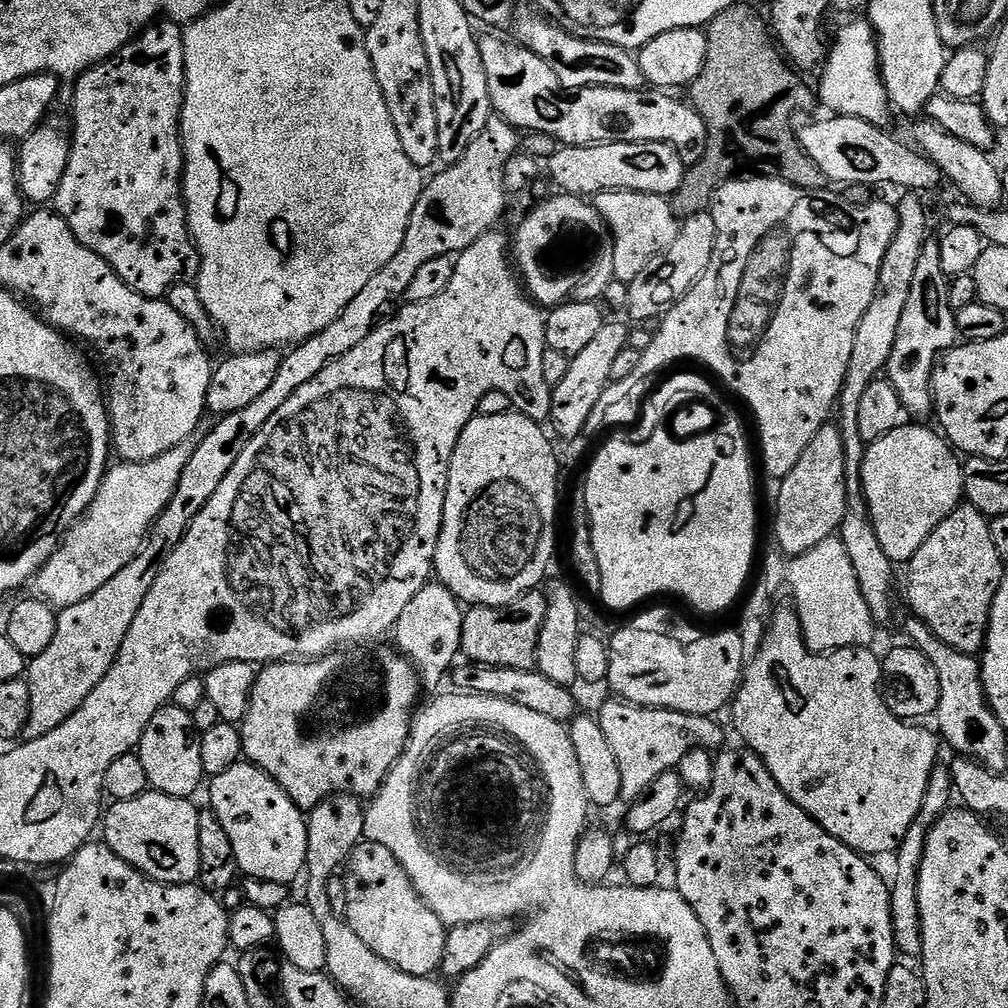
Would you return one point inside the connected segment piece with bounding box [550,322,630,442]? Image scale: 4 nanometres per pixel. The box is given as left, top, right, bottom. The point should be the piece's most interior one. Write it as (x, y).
(588, 375)

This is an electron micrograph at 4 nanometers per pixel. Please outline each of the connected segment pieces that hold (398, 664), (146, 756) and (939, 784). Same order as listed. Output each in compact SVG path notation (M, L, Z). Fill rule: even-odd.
M389 651L386 670L386 702L378 719L340 736L305 738L300 733L300 716L304 716L308 704L316 700L316 692L324 688L328 668L304 658L263 665L256 673L248 712L239 725L243 759L278 782L294 806L302 810L316 808L327 796L337 794L351 794L357 798L375 796L408 745L416 699L422 693L416 669L399 652Z
M165 706L150 718L150 726L140 739L138 755L142 767L146 769L146 778L155 791L171 796L195 797L195 792L205 783L202 770L202 746L200 731L192 720L192 713L175 706Z
M938 768L932 773L930 786L923 799L923 806L919 811L919 818L915 820L907 830L906 836L896 850L898 858L897 877L891 882L889 892L891 894L891 920L894 926L894 936L897 951L904 957L921 959L924 947L921 940L921 916L918 910L917 890L918 874L921 870L922 854L925 853L925 838L928 830L939 820L954 800L952 787L952 773L947 769ZM952 800L952 801L951 801Z

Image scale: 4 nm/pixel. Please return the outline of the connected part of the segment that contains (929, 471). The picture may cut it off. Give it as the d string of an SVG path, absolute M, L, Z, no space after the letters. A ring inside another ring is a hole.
M909 422L901 423L899 428L890 430L890 434L886 434L886 438L878 438L878 442L867 445L864 450L864 461L862 462L862 491L868 503L870 510L870 518L874 522L874 530L878 534L878 542L882 542L882 550L886 550L886 558L892 560L893 565L904 566L909 560L914 558L914 554L918 554L918 546L922 546L922 542L926 542L926 538L930 538L930 534L934 534L941 522L949 516L955 508L960 507L962 501L965 499L964 495L964 465L961 457L957 455L951 444L935 427L923 428L920 424L908 424Z

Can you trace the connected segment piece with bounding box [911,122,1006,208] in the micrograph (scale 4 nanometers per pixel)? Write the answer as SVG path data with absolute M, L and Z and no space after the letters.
M923 122L913 130L911 139L915 147L923 152L929 160L938 166L941 177L948 180L961 192L963 199L976 208L994 208L1005 199L1002 190L1001 169L991 160L989 153L978 146L970 146L970 142L962 142L962 138L954 138L954 134L946 134L931 122Z

